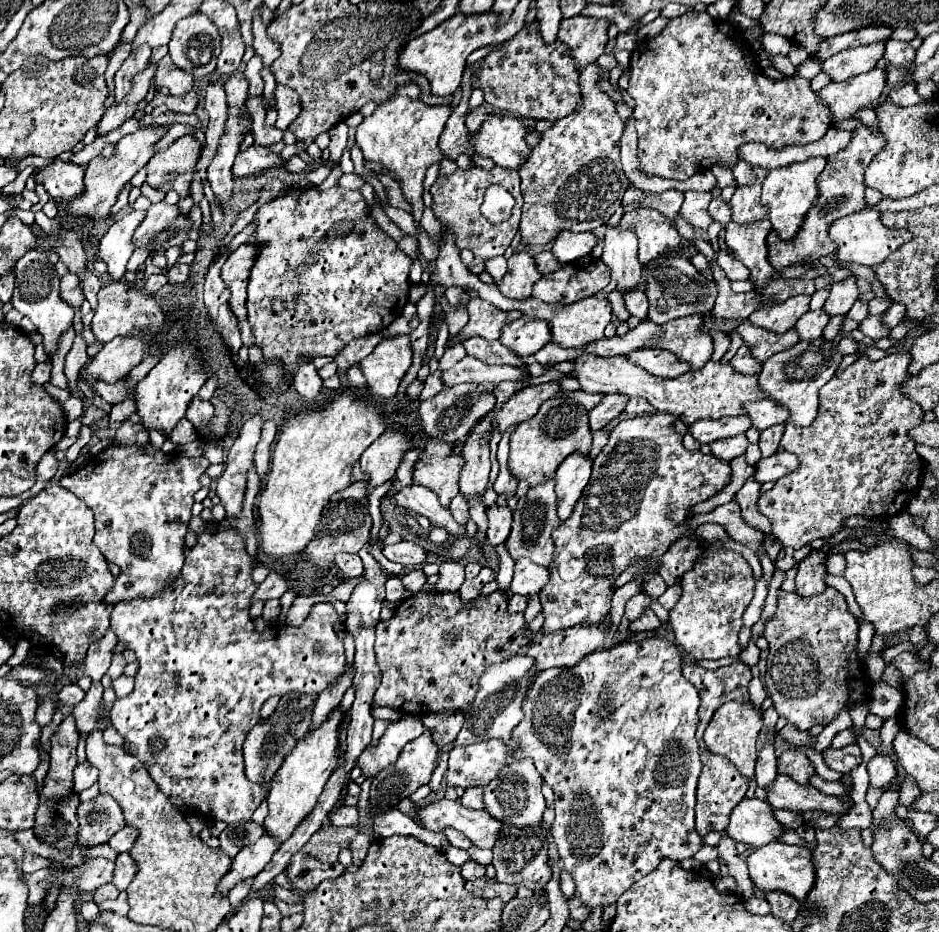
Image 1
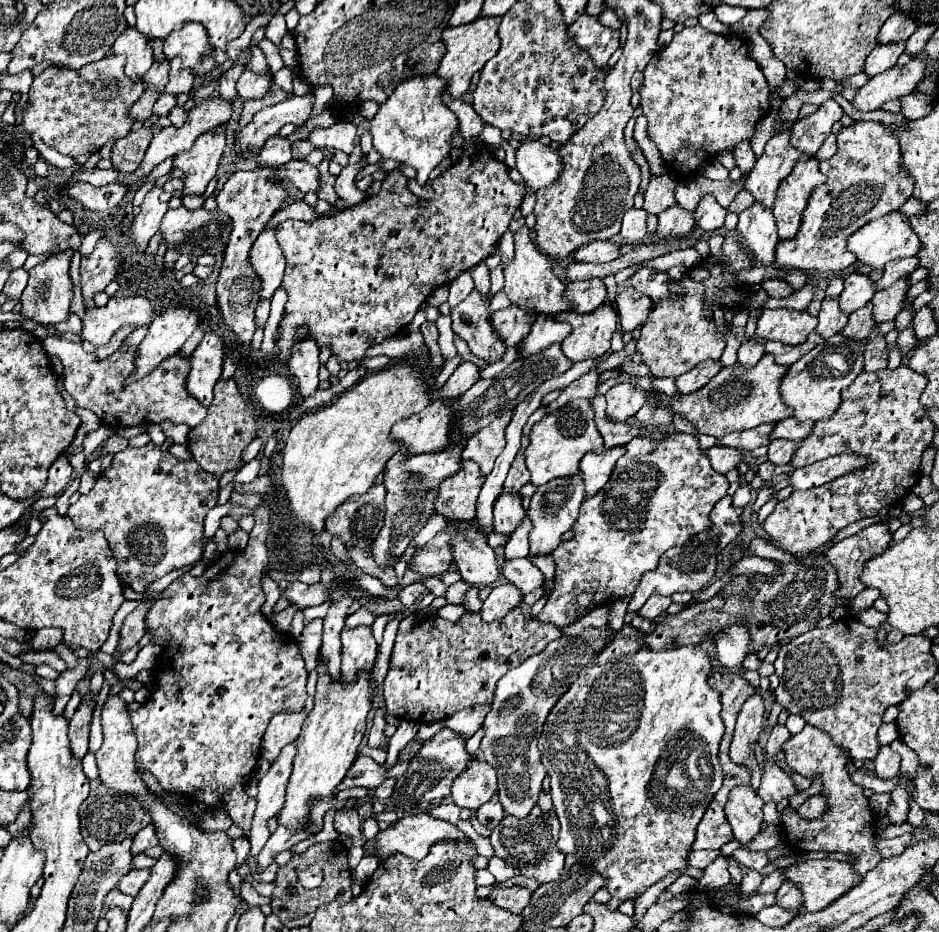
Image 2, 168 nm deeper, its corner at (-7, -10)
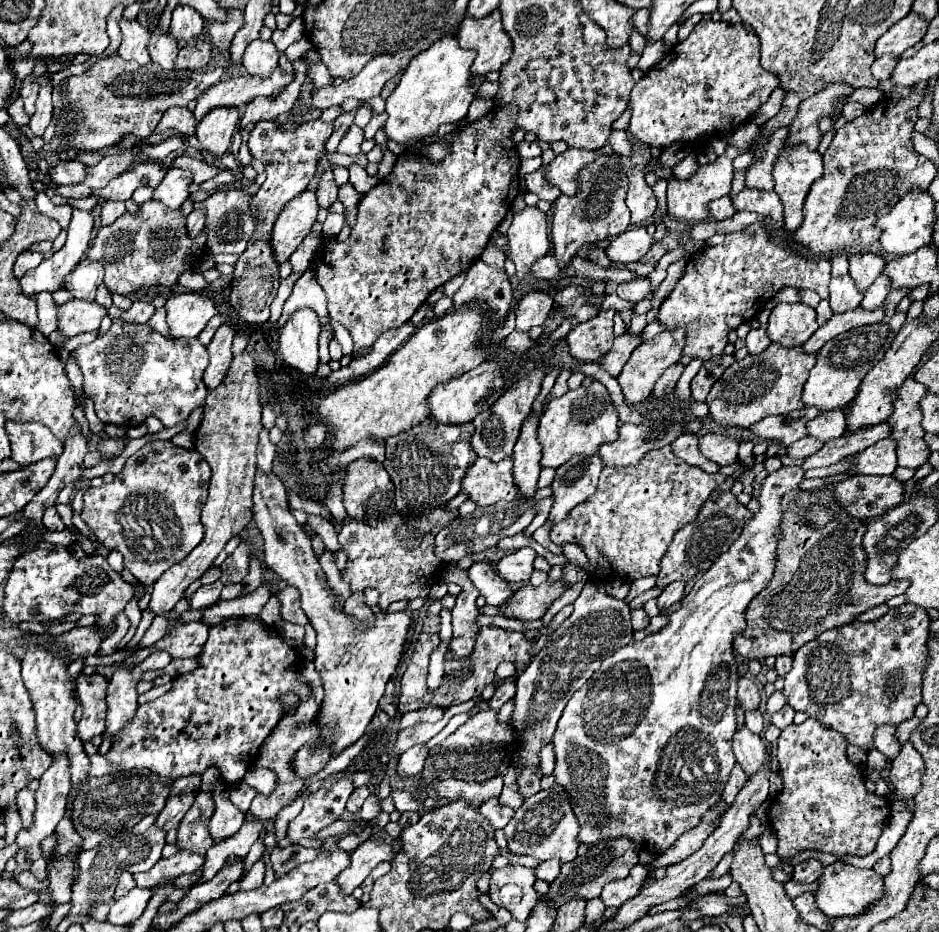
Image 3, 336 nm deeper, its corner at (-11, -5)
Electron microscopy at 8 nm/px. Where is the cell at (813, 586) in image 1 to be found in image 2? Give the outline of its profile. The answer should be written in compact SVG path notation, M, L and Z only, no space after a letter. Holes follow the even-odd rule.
M884 523L868 525L852 537L838 541L836 545L824 549L822 557L836 569L838 573L838 589L834 591L836 599L854 599L864 585L860 583L860 567L864 563L888 549L888 541L892 539L888 527Z

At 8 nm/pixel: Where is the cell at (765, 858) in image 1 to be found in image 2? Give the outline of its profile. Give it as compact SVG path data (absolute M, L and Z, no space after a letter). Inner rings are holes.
M808 859L790 865L784 869L784 877L800 887L804 909L810 913L828 907L832 899L838 899L848 887L852 887L852 883L860 881L860 875L852 871L850 863L834 859Z

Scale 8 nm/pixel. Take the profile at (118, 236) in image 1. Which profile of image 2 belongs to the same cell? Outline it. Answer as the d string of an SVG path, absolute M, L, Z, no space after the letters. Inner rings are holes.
M154 185L154 189L144 197L144 203L140 207L140 215L134 217L132 227L128 231L130 241L134 243L138 253L144 253L148 247L148 241L156 235L156 227L160 225L160 219L164 217L164 211L168 211L168 203L162 203L158 197L162 193L162 185Z

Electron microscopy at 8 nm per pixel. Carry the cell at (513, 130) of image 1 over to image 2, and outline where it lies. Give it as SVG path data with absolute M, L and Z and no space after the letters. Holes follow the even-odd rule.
M526 139L516 149L516 169L524 177L524 183L536 191L556 181L556 175L560 175L560 159L556 151L540 141Z

